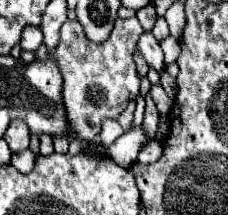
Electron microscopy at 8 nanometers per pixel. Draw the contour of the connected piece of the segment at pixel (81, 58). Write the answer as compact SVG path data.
M117 18L111 36L103 44L95 44L87 40L79 22L67 20L61 28L61 38L53 52L49 52L45 44L41 44L39 50L35 50L35 60L55 58L63 76L61 96L67 112L69 140L95 140L101 132L101 122L107 118L117 120L119 114L127 108L129 100L133 100L139 94L139 76L133 62L133 50L141 34L143 28L137 18Z

